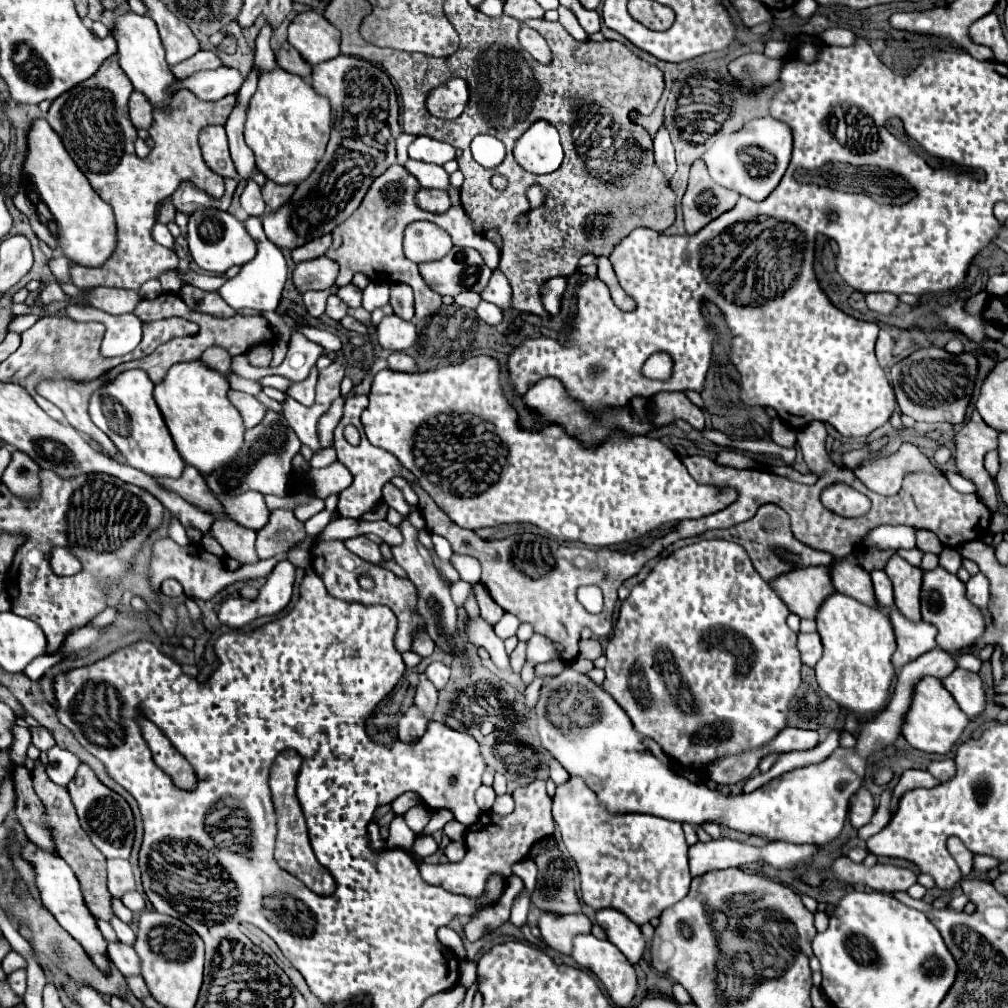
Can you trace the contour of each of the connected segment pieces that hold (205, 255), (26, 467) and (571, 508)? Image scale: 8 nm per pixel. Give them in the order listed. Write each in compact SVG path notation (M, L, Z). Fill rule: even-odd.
M198 210L188 220L188 246L194 262L208 272L224 274L230 266L244 266L254 258L258 248L254 246L254 240L242 230L242 222L236 220L232 214L222 210Z
M16 450L12 454L12 462L4 470L2 482L16 496L20 496L24 500L32 500L32 498L36 498L36 494L40 490L38 474L40 474L40 466L28 454Z
M486 354L428 372L408 374L382 370L374 376L368 396L370 404L362 412L368 440L394 454L400 464L418 478L418 484L430 494L436 506L460 528L478 530L526 522L550 532L560 542L578 540L596 548L612 547L634 540L664 522L702 518L724 510L738 500L738 490L732 486L718 488L698 484L680 458L654 438L616 432L600 448L586 450L576 438L566 436L560 426L542 430L520 428L518 414L506 402L498 376L498 362Z

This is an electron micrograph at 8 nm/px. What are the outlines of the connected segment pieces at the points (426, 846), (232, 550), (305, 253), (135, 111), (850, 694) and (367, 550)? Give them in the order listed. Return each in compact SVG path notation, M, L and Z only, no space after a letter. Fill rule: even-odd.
M420 836L420 838L414 842L414 852L416 852L416 856L420 856L420 858L426 858L426 856L434 854L436 850L438 850L438 844L434 842L432 836Z
M218 518L212 524L210 534L222 544L228 556L236 558L240 564L252 564L258 560L254 542L256 542L256 532L244 526L238 526L236 522L228 518Z
M322 236L322 238L316 238L300 248L294 248L292 250L292 260L294 264L300 264L300 262L306 262L306 260L314 260L318 256L324 256L324 252L330 248L330 236Z
M132 92L130 96L130 118L136 128L146 128L152 124L152 108L148 104L150 100L142 96L140 92Z
M834 592L816 614L824 654L816 664L818 686L842 708L854 712L878 712L888 704L888 688L894 680L890 662L896 640L888 614L878 606L866 606L846 594Z
M356 536L356 538L350 538L346 540L346 546L360 558L364 558L366 562L370 564L376 564L376 566L382 566L384 564L384 558L380 554L380 546L370 542L366 536Z

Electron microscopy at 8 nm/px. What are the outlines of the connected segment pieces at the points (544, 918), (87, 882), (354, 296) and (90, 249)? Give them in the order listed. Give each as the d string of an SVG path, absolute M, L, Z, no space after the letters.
M582 912L578 914L542 914L538 918L542 940L560 954L572 952L572 940L578 934L590 934L592 922Z
M40 760L34 762L34 770L32 770L32 786L34 792L38 794L38 798L42 800L44 808L46 808L46 824L52 830L52 840L56 844L56 852L58 856L62 856L68 866L74 870L80 886L82 886L82 894L84 894L84 902L90 908L90 912L102 920L110 920L112 916L112 906L110 906L110 892L106 888L106 858L102 856L100 850L96 850L96 846L90 842L88 834L80 828L74 804L70 800L70 794L64 786L56 786L44 772L44 764Z
M348 284L344 288L338 288L334 294L338 294L338 298L342 298L350 308L360 306L360 302L362 302L362 290L356 288L354 284Z
M46 118L32 120L26 144L28 152L20 174L20 188L12 198L14 206L28 216L34 234L52 248L60 246L68 260L80 266L102 266L116 248L112 208L92 190Z

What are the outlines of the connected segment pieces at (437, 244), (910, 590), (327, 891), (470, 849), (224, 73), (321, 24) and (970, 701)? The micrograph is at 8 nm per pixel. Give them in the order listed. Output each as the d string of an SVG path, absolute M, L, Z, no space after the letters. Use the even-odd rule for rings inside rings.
M412 222L404 232L404 254L416 264L442 260L452 246L450 234L432 222Z
M892 556L884 568L886 576L894 586L894 602L896 608L912 622L918 622L920 616L920 586L922 586L922 570L908 564L900 556Z
M284 750L280 752L278 760L274 760L272 770L270 770L270 790L272 790L272 802L276 806L276 826L278 826L278 836L276 836L276 850L274 858L278 866L298 880L302 880L312 892L320 896L330 896L336 890L336 882L330 876L330 872L316 860L310 840L308 840L308 830L304 822L304 814L296 796L296 778L300 770L300 756L296 750Z
M534 780L532 784L524 788L516 788L514 802L516 802L516 808L512 814L498 816L498 814L486 812L478 818L476 824L468 826L468 832L464 838L464 844L466 844L464 860L456 864L436 864L436 866L420 864L422 878L428 884L442 886L448 892L468 896L468 898L476 898L478 894L482 894L482 890L486 890L486 878L490 878L490 874L502 874L502 878L510 878L512 864L528 858L530 848L536 842L552 836L554 832L552 800L546 794L546 782Z
M220 66L216 70L206 70L192 74L190 78L176 80L174 86L170 86L172 92L178 90L190 90L200 100L220 100L228 94L234 94L242 86L242 76L234 68Z
M314 10L300 12L292 20L288 28L288 42L312 66L340 54L340 30Z
M956 668L948 678L942 678L942 684L952 694L962 712L968 714L968 718L976 718L984 710L986 696L978 674L972 674L964 668Z

